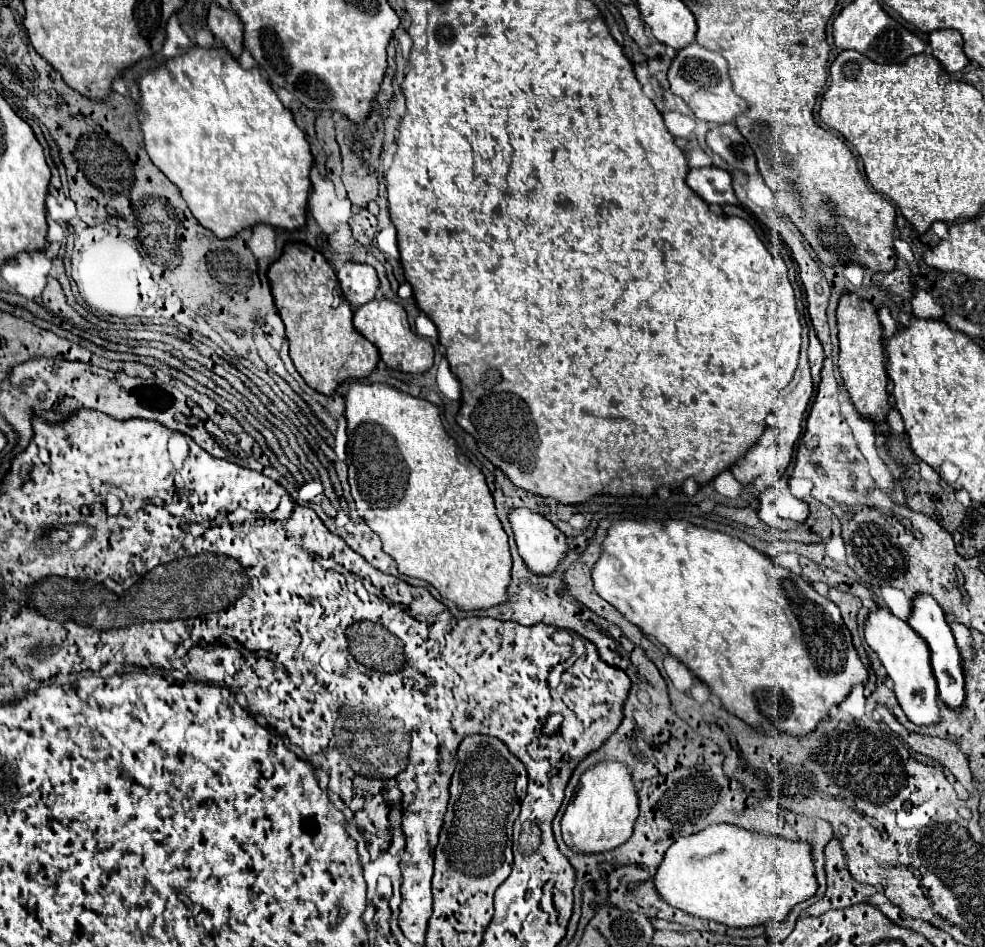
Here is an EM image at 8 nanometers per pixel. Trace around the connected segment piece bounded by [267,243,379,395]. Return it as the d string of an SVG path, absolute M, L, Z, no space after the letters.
M289 243L283 255L269 267L267 277L275 307L285 323L289 357L311 389L333 395L347 379L365 379L371 375L379 361L379 351L353 329L353 311L339 291L335 269L321 253L305 243Z

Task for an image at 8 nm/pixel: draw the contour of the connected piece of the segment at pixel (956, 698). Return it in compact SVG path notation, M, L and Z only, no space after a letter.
M917 595L913 599L913 611L909 617L909 625L919 633L919 637L923 637L929 645L931 651L931 667L933 667L933 675L937 679L937 689L939 689L939 697L941 701L951 709L961 713L963 709L963 701L965 701L965 677L963 677L963 669L961 669L961 657L959 657L959 649L955 645L955 637L951 633L951 627L945 621L945 613L943 609L929 597L929 595Z

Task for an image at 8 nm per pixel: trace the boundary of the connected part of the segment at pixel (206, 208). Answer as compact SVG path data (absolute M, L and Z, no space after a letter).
M193 47L191 51L167 61L165 65L157 67L155 71L147 71L141 75L139 79L139 89L141 89L141 101L139 101L139 123L141 123L141 131L145 137L145 149L151 157L151 161L179 187L185 203L189 205L191 213L195 215L195 219L209 229L215 237L219 239L229 239L235 237L237 233L241 233L243 229L251 229L259 223L271 225L275 229L283 229L283 231L297 231L305 225L307 219L307 203L309 203L309 189L311 189L311 179L309 179L309 171L313 165L311 159L311 149L309 143L305 139L305 133L297 127L297 123L293 121L293 115L289 109L283 107L283 103L279 101L279 97L275 95L275 91L271 89L269 81L261 75L259 67L247 71L239 65L239 61L235 61L227 49L203 49L203 47Z

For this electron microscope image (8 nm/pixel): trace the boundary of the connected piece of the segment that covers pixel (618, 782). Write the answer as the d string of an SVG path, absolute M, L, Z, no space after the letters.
M605 761L583 773L575 799L567 805L565 815L561 819L561 835L563 835L565 845L575 853L611 851L611 849L623 845L633 835L633 825L635 825L637 815L639 815L639 801L637 801L637 793L633 789L633 779L631 779L629 769L619 761Z

